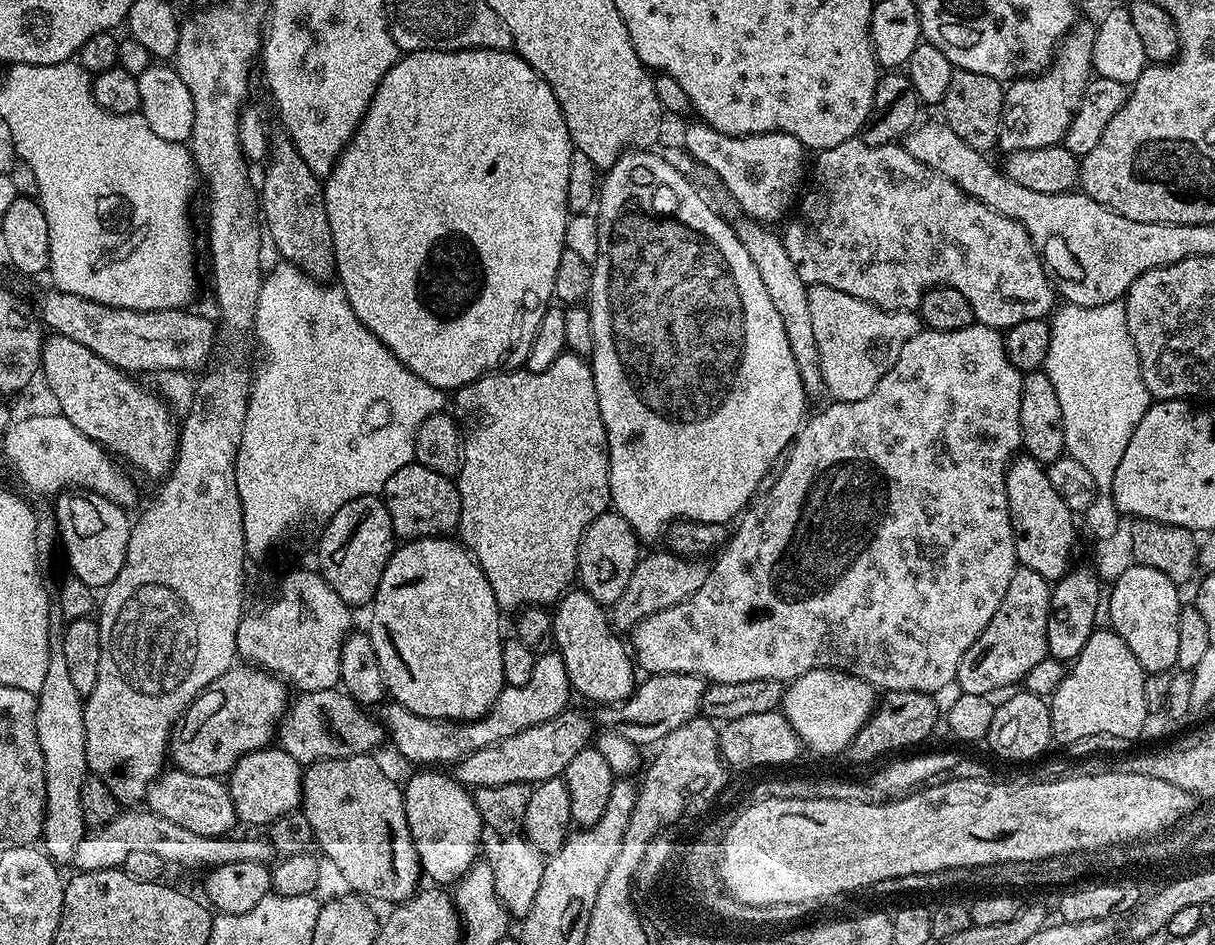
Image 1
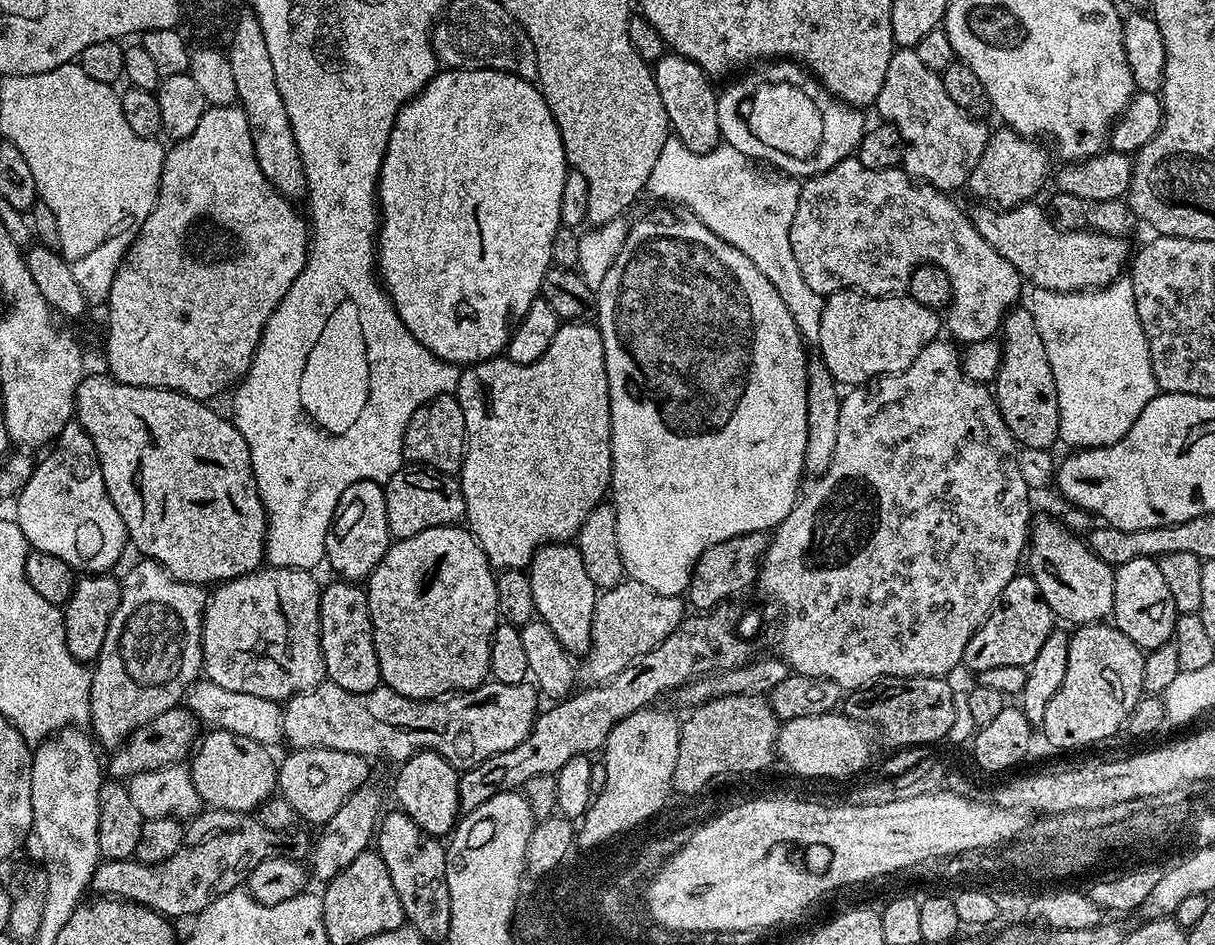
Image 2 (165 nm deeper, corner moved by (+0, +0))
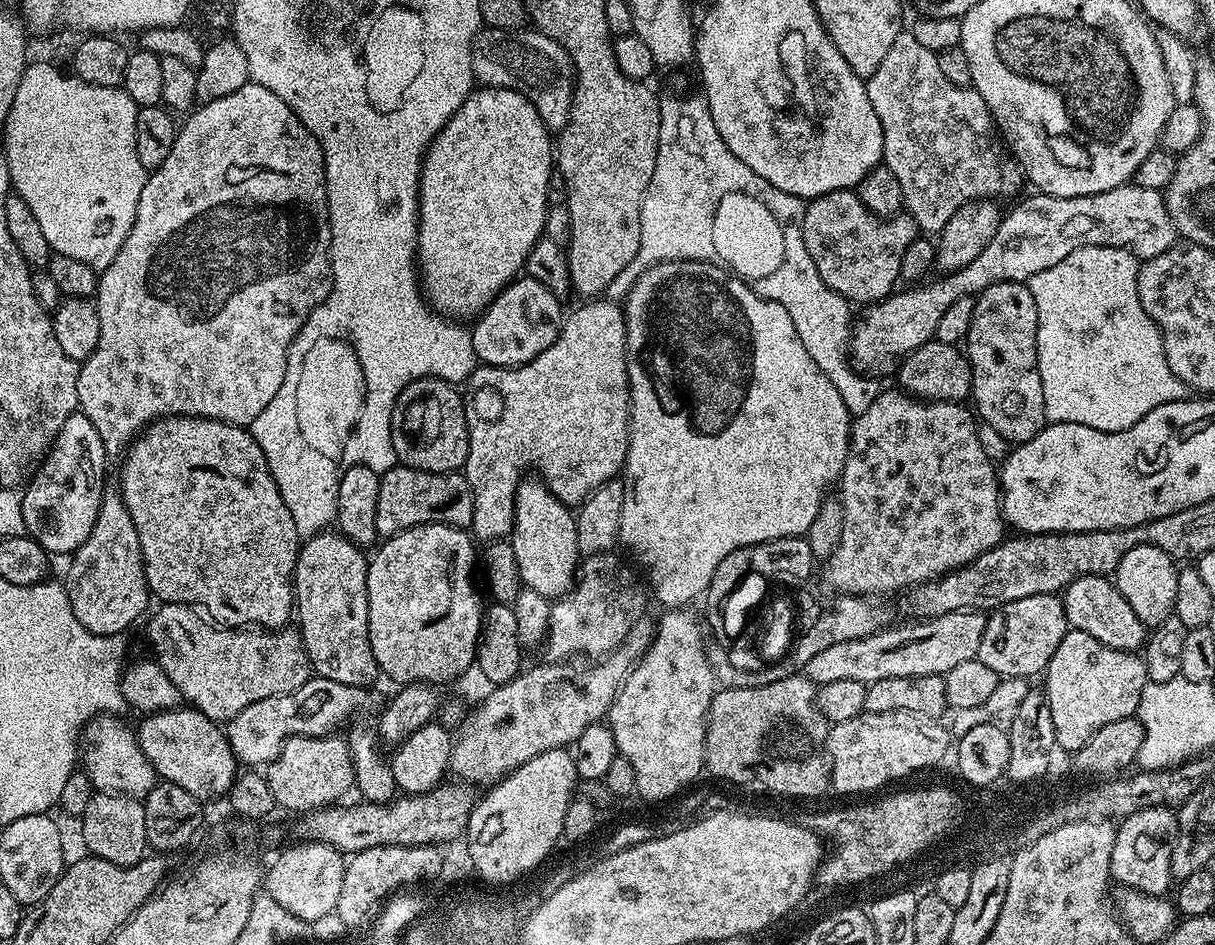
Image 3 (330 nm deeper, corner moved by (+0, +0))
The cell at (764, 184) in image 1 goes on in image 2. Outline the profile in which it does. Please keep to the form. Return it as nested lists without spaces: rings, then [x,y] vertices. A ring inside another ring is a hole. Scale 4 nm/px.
[[[673,52],[655,61],[652,69],[673,135],[695,153],[708,153],[716,148],[722,137],[717,116],[718,94],[712,86],[713,81],[696,63]]]

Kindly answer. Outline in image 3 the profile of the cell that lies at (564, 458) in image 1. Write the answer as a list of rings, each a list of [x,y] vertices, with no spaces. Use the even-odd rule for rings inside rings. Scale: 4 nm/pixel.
[[[592,298],[581,308],[563,317],[558,338],[542,354],[538,354],[530,362],[520,364],[517,368],[495,368],[493,364],[478,366],[466,381],[466,395],[464,396],[464,413],[468,423],[468,457],[462,469],[462,475],[470,482],[470,490],[474,494],[474,514],[470,532],[477,541],[491,542],[505,539],[512,531],[512,515],[516,509],[516,491],[520,485],[522,474],[527,468],[537,468],[539,479],[557,496],[562,503],[569,506],[579,506],[584,503],[598,486],[608,480],[615,480],[621,475],[624,459],[628,453],[628,403],[630,390],[628,389],[628,375],[626,374],[626,330],[624,329],[624,309],[619,303],[608,298]]]

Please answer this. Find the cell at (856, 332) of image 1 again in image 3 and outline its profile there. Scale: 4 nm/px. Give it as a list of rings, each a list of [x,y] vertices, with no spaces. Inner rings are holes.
[[[1129,182],[1102,194],[1078,198],[1032,195],[1036,196],[1026,197],[1021,204],[1003,213],[998,234],[990,238],[986,250],[982,250],[970,266],[939,275],[933,284],[908,286],[905,292],[893,291],[875,304],[867,305],[852,325],[850,356],[855,367],[876,378],[884,378],[887,372],[895,373],[900,361],[909,352],[918,350],[918,346],[935,337],[942,314],[946,314],[958,298],[975,297],[1003,280],[1027,282],[1034,278],[1034,274],[1042,274],[1042,270],[1058,266],[1062,258],[1074,254],[1074,250],[1079,248],[1125,248],[1141,261],[1146,261],[1170,250],[1178,240],[1176,223],[1168,213],[1161,190],[1150,190]]]

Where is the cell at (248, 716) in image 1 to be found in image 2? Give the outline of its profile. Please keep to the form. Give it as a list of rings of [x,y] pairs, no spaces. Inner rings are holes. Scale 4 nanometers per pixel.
[[[177,706],[166,710],[162,714],[158,714],[158,718],[138,726],[138,730],[132,732],[122,747],[109,755],[112,757],[109,758],[108,762],[106,760],[107,775],[113,781],[124,782],[143,772],[187,761],[198,743],[201,732],[200,721],[188,711],[187,707]]]

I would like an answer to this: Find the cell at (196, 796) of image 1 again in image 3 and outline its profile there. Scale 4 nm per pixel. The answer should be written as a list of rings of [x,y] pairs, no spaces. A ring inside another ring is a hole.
[[[112,714],[96,716],[82,733],[82,768],[96,792],[117,792],[120,796],[143,798],[154,790],[158,777],[154,766],[142,754],[135,731]]]

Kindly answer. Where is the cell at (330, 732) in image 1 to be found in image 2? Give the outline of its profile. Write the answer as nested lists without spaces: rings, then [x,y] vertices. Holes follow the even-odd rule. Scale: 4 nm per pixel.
[[[201,678],[188,690],[186,707],[201,725],[212,730],[242,734],[265,746],[284,740],[284,710],[277,701],[257,698],[254,694],[238,694],[238,690],[226,690],[213,680]]]

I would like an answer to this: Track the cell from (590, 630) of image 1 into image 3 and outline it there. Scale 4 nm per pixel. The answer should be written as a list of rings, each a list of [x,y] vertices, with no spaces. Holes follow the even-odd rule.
[[[539,478],[521,479],[516,491],[510,539],[518,558],[520,583],[549,598],[559,598],[571,590],[582,560],[573,509],[564,504]]]

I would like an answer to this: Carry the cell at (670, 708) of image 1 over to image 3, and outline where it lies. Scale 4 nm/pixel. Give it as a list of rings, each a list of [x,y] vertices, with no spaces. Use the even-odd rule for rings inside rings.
[[[973,610],[924,618],[901,628],[885,627],[866,638],[837,642],[827,650],[821,650],[806,662],[802,672],[817,686],[843,681],[869,685],[882,678],[943,676],[961,662],[977,659],[987,622],[988,616],[983,611]]]

